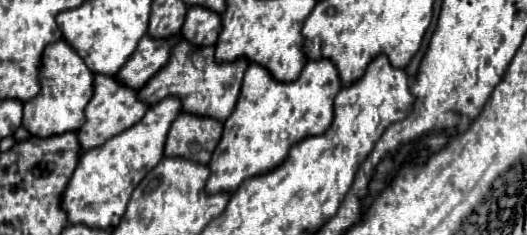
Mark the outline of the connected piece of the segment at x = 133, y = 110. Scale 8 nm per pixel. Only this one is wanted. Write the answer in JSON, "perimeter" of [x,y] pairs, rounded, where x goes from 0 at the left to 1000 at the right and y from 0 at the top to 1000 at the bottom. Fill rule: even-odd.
{"perimeter":[[[182,319],[178,328],[178,413],[167,430],[167,447],[159,464],[163,523],[144,557],[148,609],[152,609],[152,660],[194,617],[209,583],[247,549],[250,532],[258,532],[273,498],[281,447],[273,447],[258,404],[262,396],[254,379],[224,353],[216,328],[205,328],[205,319]]]}

